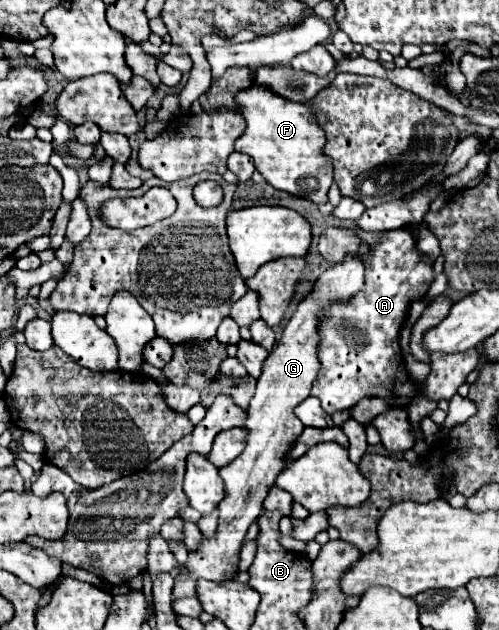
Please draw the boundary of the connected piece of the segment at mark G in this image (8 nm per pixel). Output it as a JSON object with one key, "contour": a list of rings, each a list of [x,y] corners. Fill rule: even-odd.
{"contour":[[[352,259],[352,261],[346,261],[346,263],[338,263],[338,265],[332,265],[332,267],[328,267],[316,281],[314,281],[314,285],[312,285],[312,291],[298,303],[298,309],[296,309],[296,313],[290,317],[290,321],[288,321],[288,325],[284,327],[284,333],[282,333],[282,339],[278,341],[278,345],[272,349],[272,353],[266,357],[266,361],[264,361],[264,367],[262,367],[262,375],[258,377],[258,383],[256,383],[256,393],[254,393],[254,397],[252,397],[252,401],[250,401],[250,407],[248,407],[248,419],[246,419],[246,429],[250,431],[248,433],[248,439],[246,439],[246,449],[230,463],[230,465],[226,465],[226,467],[222,467],[220,469],[220,473],[222,473],[222,479],[224,479],[224,487],[226,487],[226,497],[220,501],[220,519],[218,519],[218,533],[216,533],[216,537],[212,537],[212,539],[202,539],[202,545],[198,547],[198,551],[192,551],[192,553],[188,553],[188,561],[186,561],[186,567],[188,567],[188,577],[176,577],[174,579],[174,591],[172,591],[172,599],[178,599],[178,597],[192,597],[194,595],[194,587],[196,587],[196,581],[198,579],[210,579],[210,581],[218,581],[218,583],[222,583],[222,581],[226,581],[226,579],[230,579],[234,573],[236,573],[236,563],[238,563],[238,553],[240,553],[240,547],[242,547],[242,539],[244,539],[244,533],[248,531],[248,527],[250,527],[250,523],[254,523],[256,521],[256,517],[258,517],[258,513],[262,513],[262,501],[264,501],[264,497],[266,497],[266,489],[274,483],[274,477],[284,469],[284,465],[282,465],[282,457],[286,457],[286,445],[290,445],[290,441],[294,441],[294,437],[298,437],[298,433],[302,433],[302,429],[304,429],[304,425],[302,425],[302,421],[298,421],[298,417],[294,415],[294,407],[300,403],[300,401],[304,401],[304,397],[306,395],[310,395],[310,387],[312,387],[312,383],[314,383],[314,379],[318,377],[318,371],[320,371],[320,361],[318,361],[318,345],[320,345],[320,335],[318,335],[318,325],[320,325],[320,315],[330,307],[330,305],[348,305],[350,303],[350,299],[364,287],[364,273],[366,273],[366,265],[360,261],[360,259]]]}

